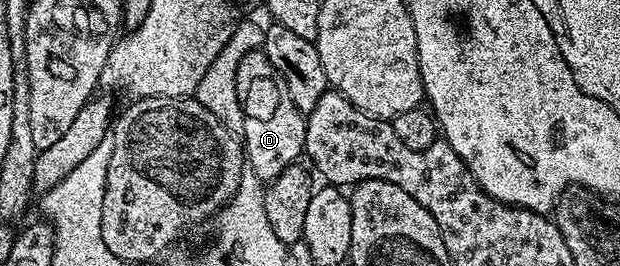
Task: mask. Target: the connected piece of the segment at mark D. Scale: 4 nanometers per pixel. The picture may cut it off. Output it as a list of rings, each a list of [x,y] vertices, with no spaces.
[[[262,51],[244,55],[237,69],[237,97],[244,116],[242,144],[247,168],[265,183],[272,181],[286,167],[297,164],[306,143],[305,114],[294,107],[282,75]]]

